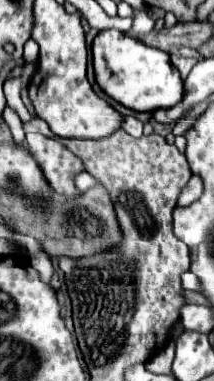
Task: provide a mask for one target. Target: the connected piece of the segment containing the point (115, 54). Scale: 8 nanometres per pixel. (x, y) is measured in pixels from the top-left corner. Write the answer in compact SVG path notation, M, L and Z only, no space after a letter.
M107 29L99 31L93 41L93 67L95 67L95 81L97 85L117 103L125 105L133 111L155 111L167 109L183 99L183 79L173 67L169 55L161 49L147 47L141 41L129 37L127 33Z

